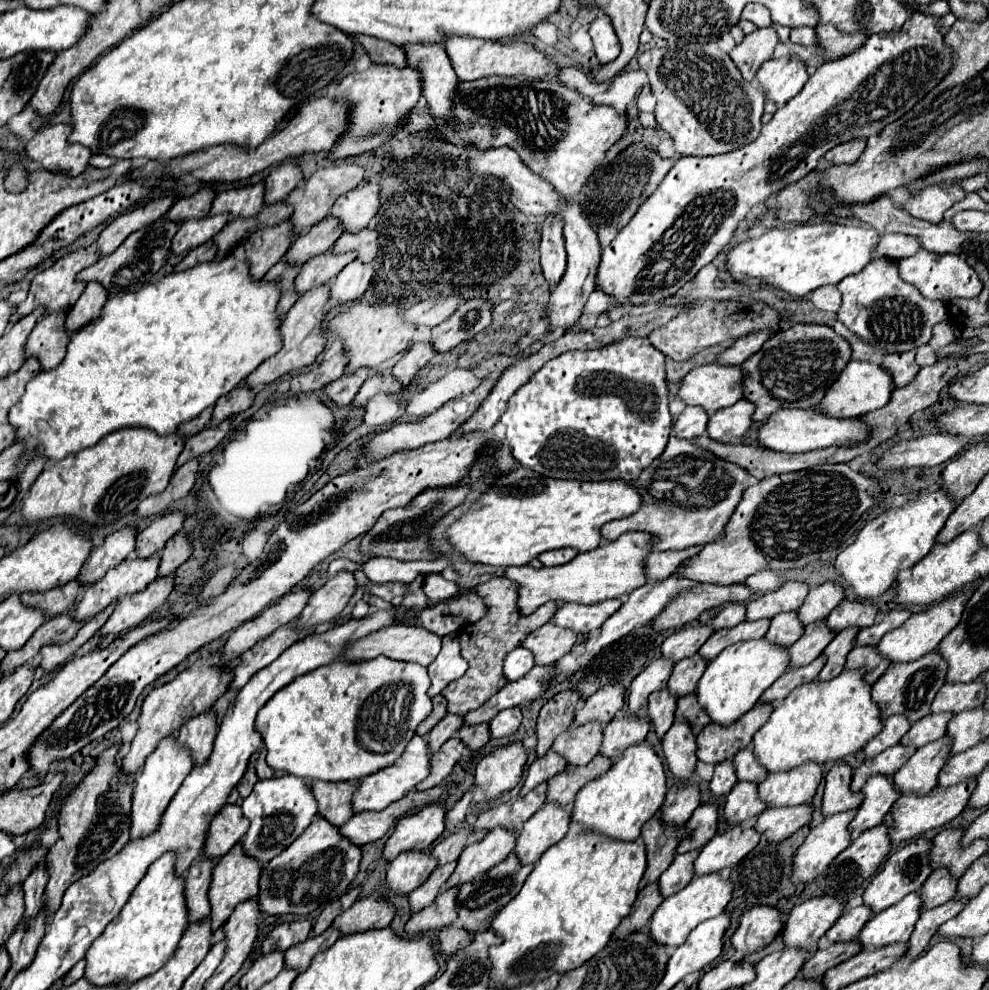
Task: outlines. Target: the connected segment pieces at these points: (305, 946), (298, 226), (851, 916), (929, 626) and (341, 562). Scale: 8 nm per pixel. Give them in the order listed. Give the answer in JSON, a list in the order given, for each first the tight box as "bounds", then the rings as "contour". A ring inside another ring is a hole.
[{"bounds":[286,927,340,973],"contour":[[[328,927],[322,935],[316,937],[308,937],[306,941],[302,941],[302,945],[292,945],[292,949],[286,951],[286,967],[288,969],[298,969],[300,973],[308,969],[312,957],[318,951],[328,949],[336,939],[340,937],[340,931],[336,927]]]},{"bounds":[286,163,364,235],"contour":[[[350,163],[332,165],[332,167],[322,167],[322,169],[318,169],[316,173],[312,173],[302,185],[296,187],[296,189],[288,195],[288,199],[286,199],[286,201],[294,207],[294,213],[292,213],[290,221],[292,221],[292,225],[294,225],[296,235],[306,233],[312,225],[316,225],[318,221],[322,221],[322,219],[330,213],[336,197],[340,197],[340,193],[346,193],[346,191],[354,189],[354,187],[360,185],[362,181],[364,181],[364,169],[362,169],[360,165],[350,165]]]},{"bounds":[826,905,872,943],"contour":[[[858,905],[854,909],[850,909],[848,913],[844,913],[834,927],[826,933],[826,937],[836,943],[836,941],[852,941],[860,935],[862,927],[870,921],[872,917],[872,909],[868,905]]]},{"bounds":[878,593,968,663],"contour":[[[954,593],[952,597],[938,601],[936,605],[928,607],[926,611],[912,613],[912,617],[900,629],[892,629],[892,633],[886,633],[882,637],[882,641],[878,643],[880,655],[888,657],[892,663],[900,663],[900,661],[916,661],[918,657],[934,651],[940,645],[940,641],[944,639],[944,635],[948,635],[958,625],[966,601],[968,601],[966,593]]]},{"bounds":[328,557,356,577],"contour":[[[338,557],[338,559],[334,559],[334,561],[330,561],[330,565],[328,565],[328,575],[332,577],[332,575],[336,575],[338,571],[356,571],[356,563],[352,563],[350,559],[346,559],[346,557]]]}]

